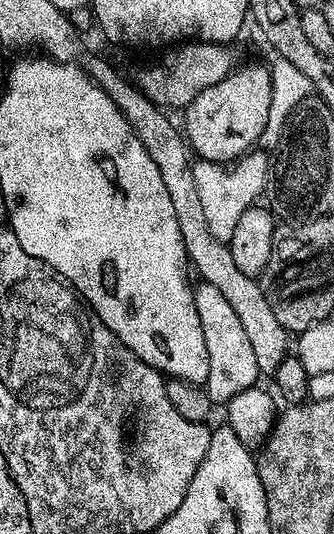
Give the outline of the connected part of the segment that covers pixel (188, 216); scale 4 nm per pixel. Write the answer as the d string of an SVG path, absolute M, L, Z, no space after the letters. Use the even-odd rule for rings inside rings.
M91 58L89 62L84 62L83 68L94 83L103 87L107 95L111 95L115 107L119 107L127 123L133 125L133 133L154 160L159 176L163 178L163 183L167 187L167 195L175 207L175 219L179 223L179 235L183 235L188 264L195 270L196 276L198 273L201 281L211 283L211 287L216 287L226 297L227 303L235 307L235 315L239 315L239 323L243 323L243 332L251 342L255 363L259 363L259 371L262 375L271 375L290 352L290 334L283 327L283 323L275 319L271 312L271 303L267 303L267 295L263 295L258 278L243 275L243 271L235 267L235 259L231 259L228 244L215 239L215 235L211 235L211 231L208 230L207 219L203 216L203 206L199 199L199 187L195 187L191 150L182 130L173 125L166 110L151 103L151 99L147 99L147 95L143 95L130 78L128 81L127 78L120 77L103 58Z

